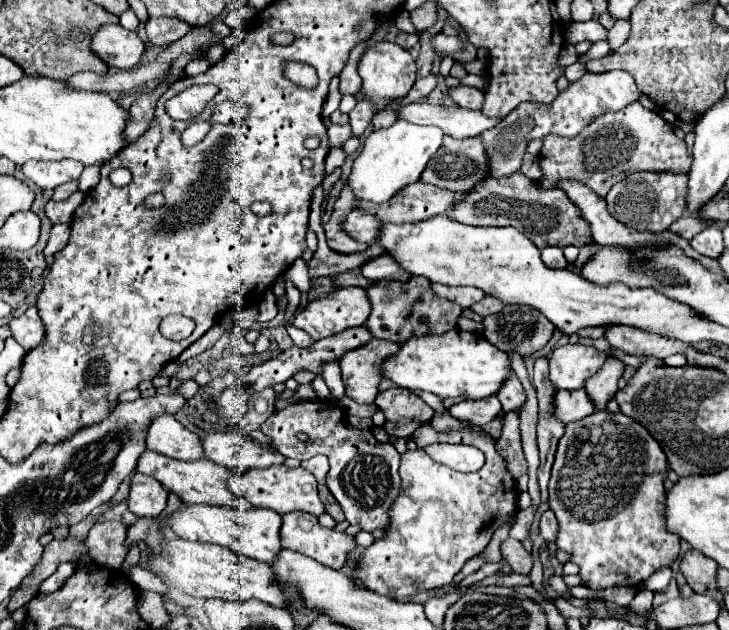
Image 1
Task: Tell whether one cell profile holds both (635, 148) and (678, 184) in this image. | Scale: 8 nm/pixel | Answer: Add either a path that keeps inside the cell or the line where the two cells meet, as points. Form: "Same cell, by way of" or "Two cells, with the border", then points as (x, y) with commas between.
Two cells, with the border (606, 198), (606, 195), (608, 195), (610, 189), (616, 183), (623, 181), (628, 175), (636, 171), (673, 171), (688, 174)

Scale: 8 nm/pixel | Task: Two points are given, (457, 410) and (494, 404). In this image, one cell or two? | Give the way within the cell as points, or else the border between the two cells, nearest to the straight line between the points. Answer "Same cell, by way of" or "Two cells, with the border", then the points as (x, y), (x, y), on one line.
Same cell, by way of (476, 411)

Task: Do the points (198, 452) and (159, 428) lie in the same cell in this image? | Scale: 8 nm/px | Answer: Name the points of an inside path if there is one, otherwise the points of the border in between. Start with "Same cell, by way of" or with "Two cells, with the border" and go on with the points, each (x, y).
Same cell, by way of (180, 441)

